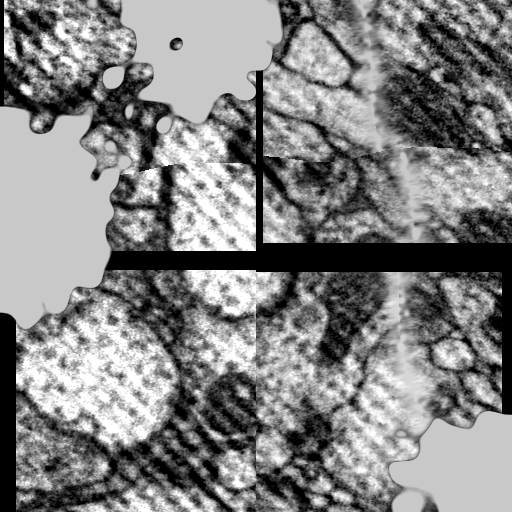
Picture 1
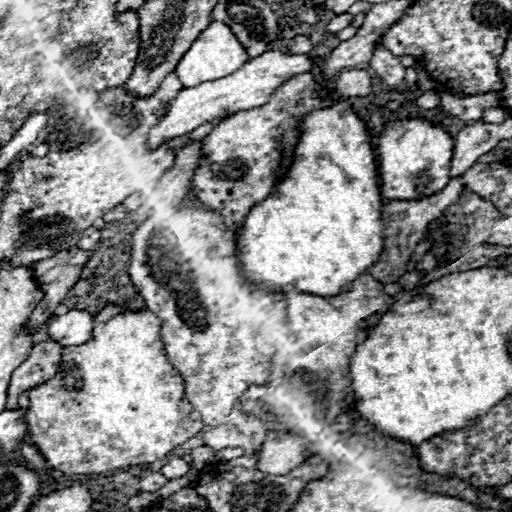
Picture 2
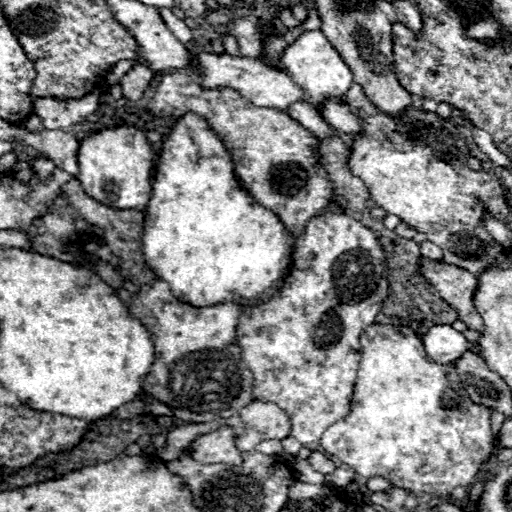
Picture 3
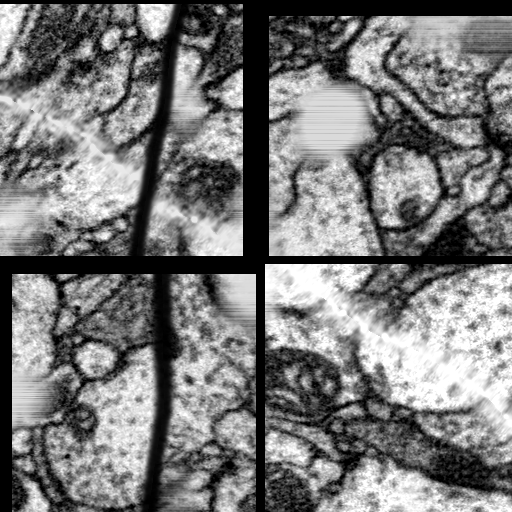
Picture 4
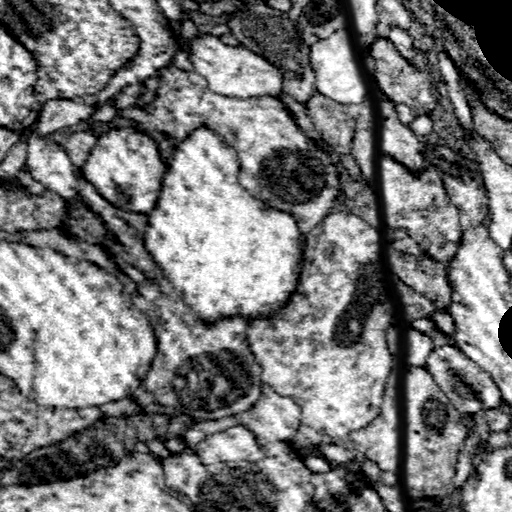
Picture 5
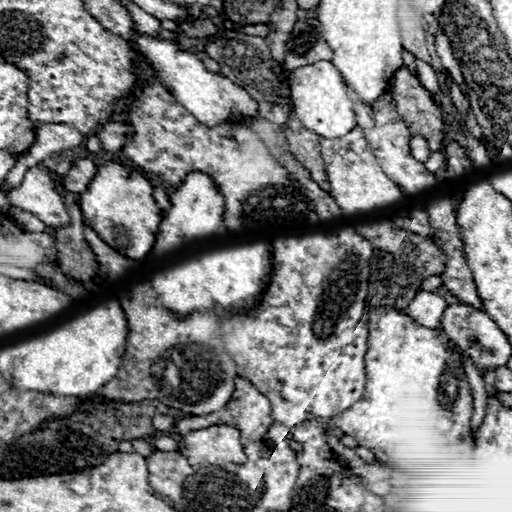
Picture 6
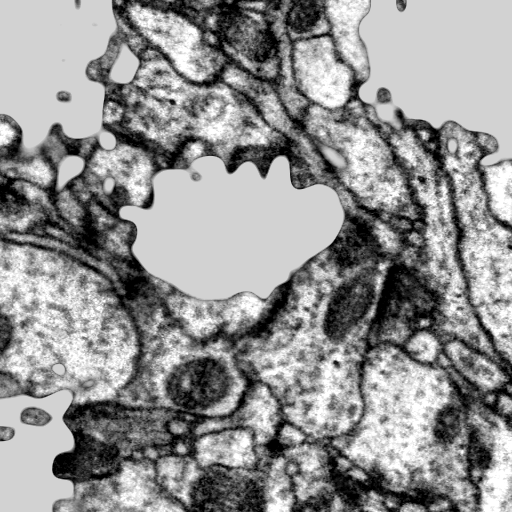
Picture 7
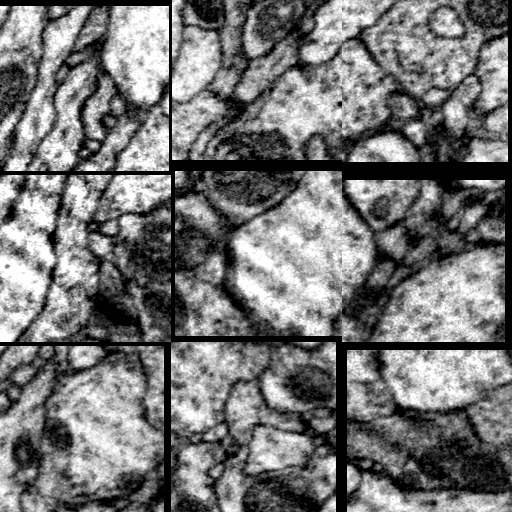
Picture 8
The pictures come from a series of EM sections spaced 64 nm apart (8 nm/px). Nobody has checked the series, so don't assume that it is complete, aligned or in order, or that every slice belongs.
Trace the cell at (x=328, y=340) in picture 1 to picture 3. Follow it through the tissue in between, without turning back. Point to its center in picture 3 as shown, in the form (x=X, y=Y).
(x=304, y=347)

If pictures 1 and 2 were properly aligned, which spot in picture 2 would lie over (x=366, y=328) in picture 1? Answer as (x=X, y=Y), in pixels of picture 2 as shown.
(x=158, y=288)

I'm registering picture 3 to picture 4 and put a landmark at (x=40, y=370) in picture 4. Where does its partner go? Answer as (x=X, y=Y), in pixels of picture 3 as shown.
(x=491, y=354)

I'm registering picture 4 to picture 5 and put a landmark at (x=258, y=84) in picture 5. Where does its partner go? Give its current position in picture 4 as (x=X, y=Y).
(x=275, y=104)

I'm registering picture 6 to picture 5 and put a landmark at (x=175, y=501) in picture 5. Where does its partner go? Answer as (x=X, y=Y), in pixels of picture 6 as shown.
(x=161, y=501)

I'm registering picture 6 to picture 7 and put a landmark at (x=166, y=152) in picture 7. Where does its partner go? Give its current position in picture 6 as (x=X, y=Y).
(x=170, y=191)

